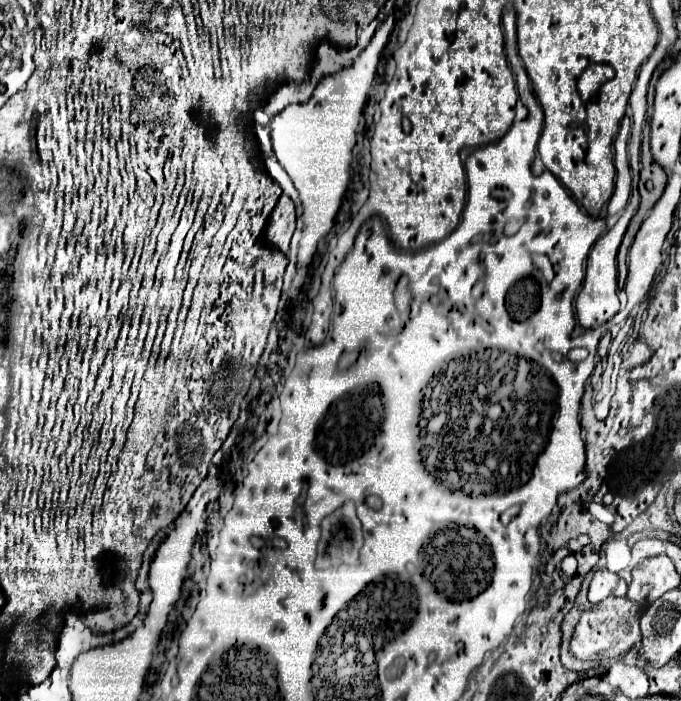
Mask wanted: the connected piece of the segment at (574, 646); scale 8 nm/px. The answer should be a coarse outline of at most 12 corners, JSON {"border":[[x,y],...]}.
{"border":[[606,598],[576,624],[570,652],[618,658],[642,640],[642,606]]}

